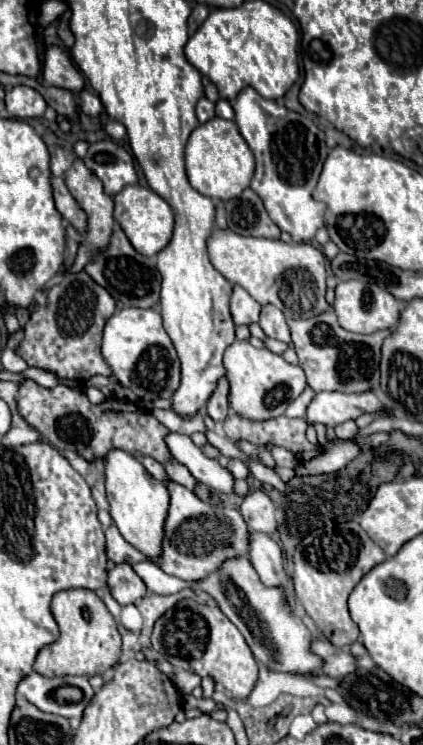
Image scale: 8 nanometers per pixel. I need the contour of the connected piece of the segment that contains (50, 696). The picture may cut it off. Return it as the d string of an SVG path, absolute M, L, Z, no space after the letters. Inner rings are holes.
M37 672L27 674L19 684L17 692L23 694L31 704L35 704L39 710L57 714L63 718L81 718L85 706L93 698L95 690L91 688L89 680L85 676L53 676L45 678ZM65 686L75 686L81 690L81 700L79 702L69 702L63 698L63 688Z

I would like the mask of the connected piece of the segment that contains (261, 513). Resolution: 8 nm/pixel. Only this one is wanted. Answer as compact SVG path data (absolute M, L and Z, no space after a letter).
M261 490L251 492L243 500L241 516L247 522L249 530L261 530L265 534L273 534L275 528L277 528L275 506L273 506L271 498L265 492L261 492Z

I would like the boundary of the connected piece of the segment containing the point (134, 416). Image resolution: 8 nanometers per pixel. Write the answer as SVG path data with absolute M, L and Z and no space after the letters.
M25 380L19 386L19 414L37 428L45 440L55 446L57 450L75 450L85 460L103 460L103 456L111 448L121 448L133 456L151 456L157 462L165 462L171 458L167 446L165 446L165 434L169 430L151 414L139 408L133 402L109 398L103 404L95 406L87 400L85 392L69 388L65 384L57 384L55 388L45 388L37 384L35 380Z

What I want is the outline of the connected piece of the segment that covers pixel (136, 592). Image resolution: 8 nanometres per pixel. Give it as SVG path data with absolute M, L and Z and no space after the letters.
M117 564L107 578L107 584L111 588L113 598L121 604L135 604L139 598L143 598L147 594L147 586L145 582L133 572L133 568L129 564Z

